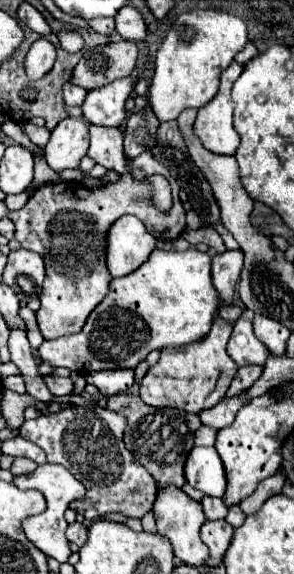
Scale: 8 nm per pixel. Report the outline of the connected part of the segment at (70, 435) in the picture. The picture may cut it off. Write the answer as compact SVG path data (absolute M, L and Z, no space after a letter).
M75 406L55 414L43 414L35 420L25 420L19 434L43 448L47 462L67 466L85 486L85 498L71 504L77 514L89 520L97 520L109 512L119 512L127 518L143 518L157 498L157 482L129 454L123 444L123 432L125 418L121 414L103 406Z

